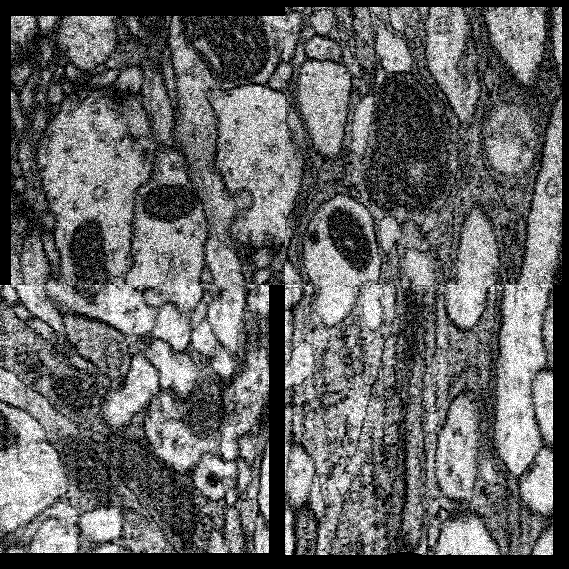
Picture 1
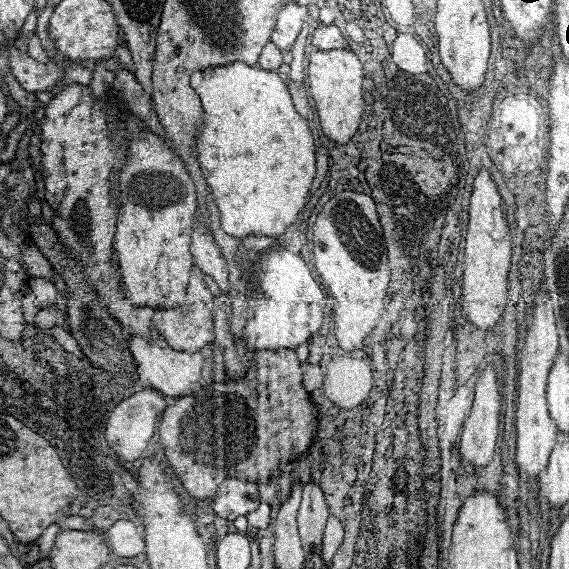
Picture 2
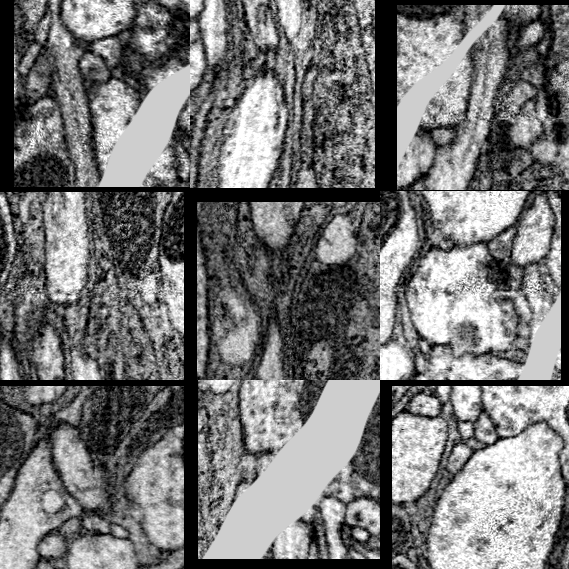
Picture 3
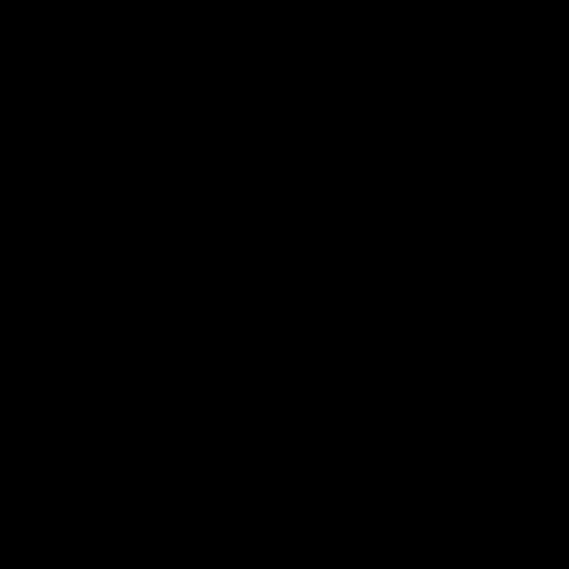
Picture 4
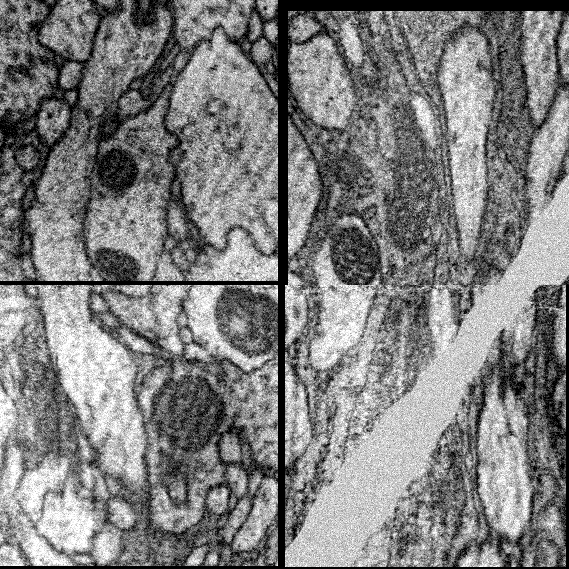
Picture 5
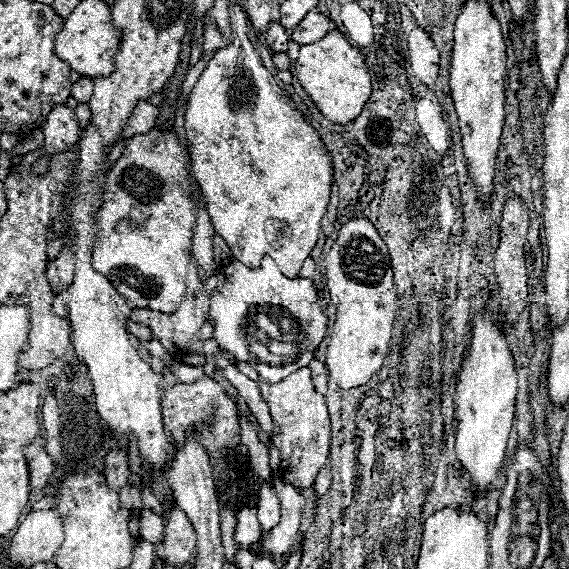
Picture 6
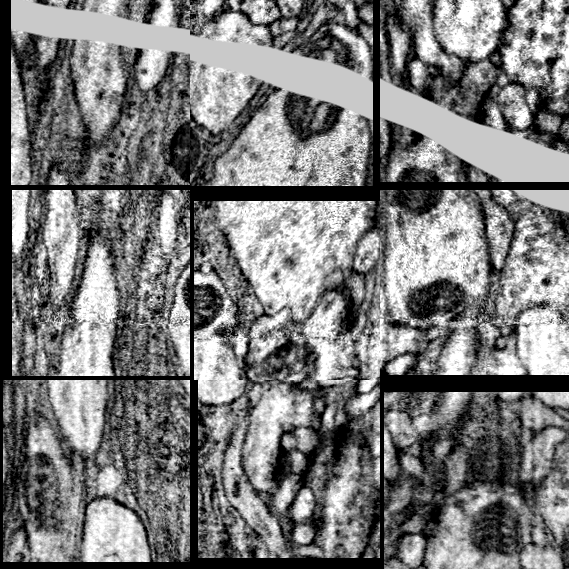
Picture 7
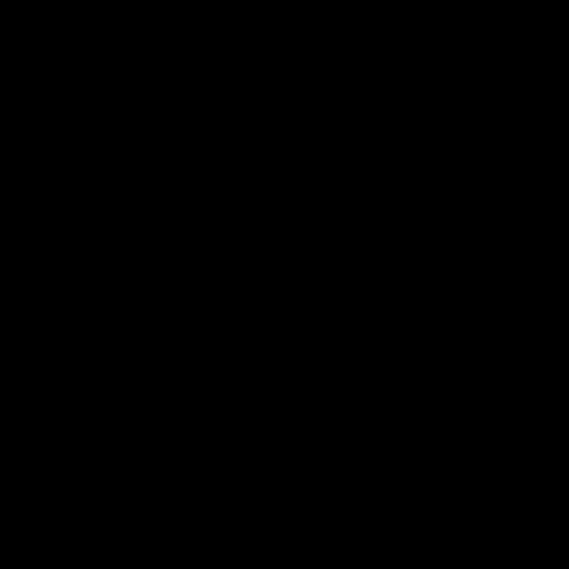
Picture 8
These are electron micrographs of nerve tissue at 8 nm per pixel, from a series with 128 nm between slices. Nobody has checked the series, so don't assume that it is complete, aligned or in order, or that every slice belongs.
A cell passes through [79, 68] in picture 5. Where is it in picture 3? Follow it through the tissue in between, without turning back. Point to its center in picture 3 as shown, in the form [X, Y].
[109, 50]

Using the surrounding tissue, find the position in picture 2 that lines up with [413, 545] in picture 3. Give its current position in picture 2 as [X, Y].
[331, 179]

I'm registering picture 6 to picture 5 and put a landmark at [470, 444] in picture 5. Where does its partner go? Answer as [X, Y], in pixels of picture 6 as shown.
[451, 432]

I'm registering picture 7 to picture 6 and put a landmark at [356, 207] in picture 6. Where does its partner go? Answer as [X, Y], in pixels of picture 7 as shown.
[208, 249]

